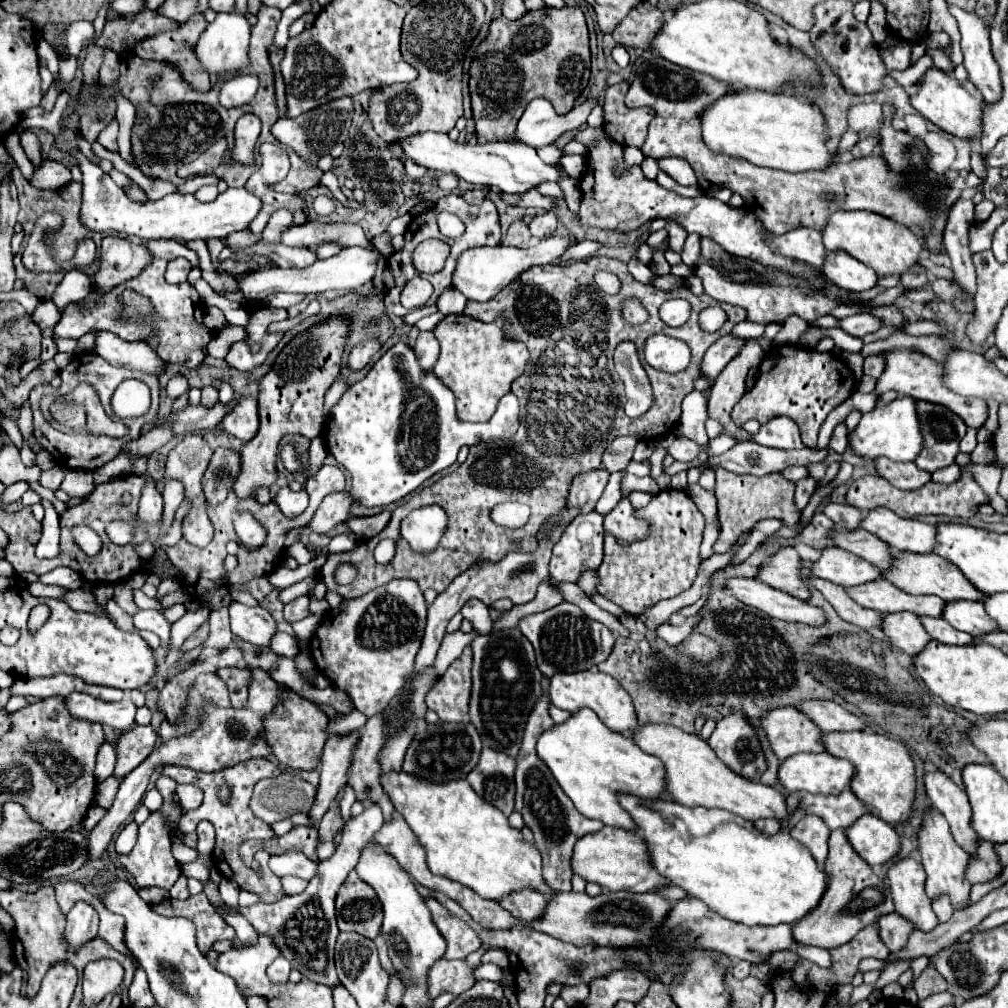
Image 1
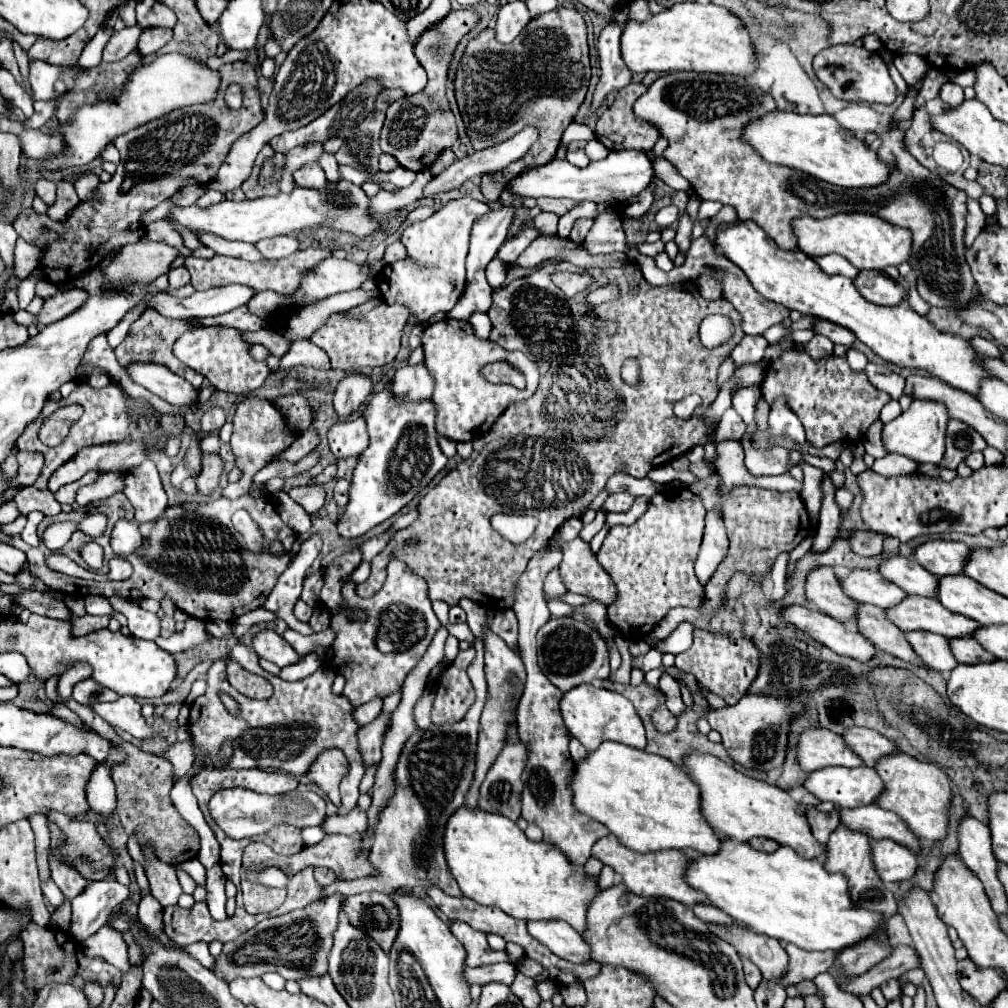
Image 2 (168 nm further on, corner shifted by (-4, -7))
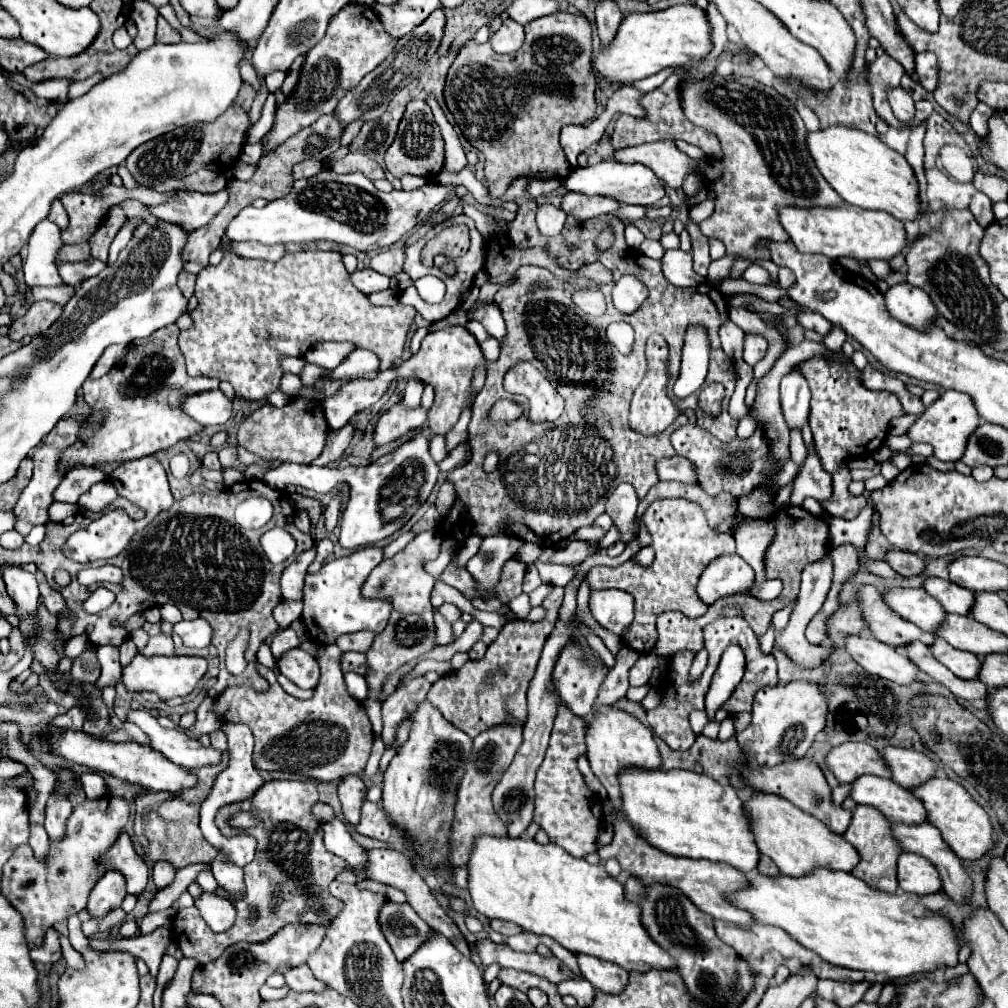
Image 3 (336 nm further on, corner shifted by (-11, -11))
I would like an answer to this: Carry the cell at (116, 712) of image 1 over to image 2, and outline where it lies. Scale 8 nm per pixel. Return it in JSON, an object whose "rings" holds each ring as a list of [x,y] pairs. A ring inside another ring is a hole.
{"rings":[[[119,697],[113,703],[97,703],[91,705],[91,709],[111,727],[123,729],[137,739],[149,739],[153,735],[153,729],[141,715],[141,705],[133,697]]]}

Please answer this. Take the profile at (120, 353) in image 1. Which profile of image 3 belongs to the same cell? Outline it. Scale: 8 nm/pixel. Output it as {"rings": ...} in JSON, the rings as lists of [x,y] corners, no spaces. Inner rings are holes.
{"rings":[[[220,389],[196,393],[184,399],[184,411],[202,425],[224,425],[232,417],[232,399]]]}

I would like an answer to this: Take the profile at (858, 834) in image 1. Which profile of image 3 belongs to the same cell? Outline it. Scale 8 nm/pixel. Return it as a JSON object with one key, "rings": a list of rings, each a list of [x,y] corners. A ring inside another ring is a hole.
{"rings":[[[902,853],[898,859],[898,885],[902,891],[916,893],[916,895],[928,895],[938,893],[942,889],[940,875],[936,873],[936,867],[914,853]]]}

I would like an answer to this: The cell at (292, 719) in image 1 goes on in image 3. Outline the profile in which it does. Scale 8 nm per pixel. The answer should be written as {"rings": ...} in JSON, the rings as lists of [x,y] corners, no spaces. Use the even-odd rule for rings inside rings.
{"rings":[[[348,775],[338,785],[338,797],[342,801],[342,811],[348,823],[358,825],[360,807],[366,799],[366,785],[358,775]]]}

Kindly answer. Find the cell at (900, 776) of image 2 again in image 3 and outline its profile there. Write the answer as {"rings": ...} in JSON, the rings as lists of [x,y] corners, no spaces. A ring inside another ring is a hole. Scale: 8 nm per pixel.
{"rings":[[[936,777],[936,779],[930,779],[928,783],[916,787],[912,793],[924,803],[924,807],[928,811],[928,821],[940,829],[944,841],[948,841],[948,845],[960,859],[976,861],[976,859],[986,857],[994,849],[996,837],[994,837],[994,829],[992,829],[988,813],[984,811],[984,807],[980,807],[972,799],[972,795],[960,783],[956,783],[948,777],[944,777],[944,779]]]}

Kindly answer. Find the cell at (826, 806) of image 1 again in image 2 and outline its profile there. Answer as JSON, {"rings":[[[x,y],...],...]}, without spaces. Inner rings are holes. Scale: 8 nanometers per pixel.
{"rings":[[[875,803],[855,809],[841,807],[839,815],[845,827],[849,827],[851,831],[861,831],[871,839],[893,839],[913,851],[919,851],[921,847],[921,841],[907,829],[907,825],[895,813],[885,811]]]}

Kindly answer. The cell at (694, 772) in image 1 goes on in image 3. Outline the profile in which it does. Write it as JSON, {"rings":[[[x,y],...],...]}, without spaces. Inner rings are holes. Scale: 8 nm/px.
{"rings":[[[752,793],[752,797],[744,803],[744,809],[752,819],[760,853],[768,855],[788,877],[802,877],[802,873],[812,873],[816,867],[850,873],[860,863],[858,851],[844,841],[842,835],[832,833],[822,821],[800,811],[782,797],[770,793]]]}

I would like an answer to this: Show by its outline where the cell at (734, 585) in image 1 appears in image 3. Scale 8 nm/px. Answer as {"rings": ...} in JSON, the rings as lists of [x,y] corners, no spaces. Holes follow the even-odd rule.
{"rings":[[[870,635],[848,637],[846,647],[848,655],[872,675],[884,677],[898,685],[910,685],[914,681],[920,681],[918,667],[908,659],[902,649],[884,645]]]}

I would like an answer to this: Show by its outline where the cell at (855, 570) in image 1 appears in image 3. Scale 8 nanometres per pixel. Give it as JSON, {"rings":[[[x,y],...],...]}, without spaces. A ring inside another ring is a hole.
{"rings":[[[892,589],[884,591],[884,599],[898,615],[932,635],[936,635],[948,615],[946,609],[942,609],[942,605],[924,589]]]}

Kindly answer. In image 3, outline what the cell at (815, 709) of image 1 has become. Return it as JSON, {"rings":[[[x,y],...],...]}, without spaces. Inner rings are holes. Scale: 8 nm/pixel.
{"rings":[[[886,747],[886,749],[882,749],[882,755],[892,769],[892,779],[910,791],[916,785],[936,777],[938,765],[920,751]]]}

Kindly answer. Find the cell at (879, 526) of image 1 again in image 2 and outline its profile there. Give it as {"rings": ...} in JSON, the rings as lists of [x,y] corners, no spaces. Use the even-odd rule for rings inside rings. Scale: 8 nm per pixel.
{"rings":[[[933,539],[913,549],[913,559],[933,575],[963,573],[963,565],[969,557],[969,547],[961,541]]]}

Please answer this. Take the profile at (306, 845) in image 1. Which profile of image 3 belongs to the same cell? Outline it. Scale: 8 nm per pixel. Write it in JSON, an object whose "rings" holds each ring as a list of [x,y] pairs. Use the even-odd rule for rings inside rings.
{"rings":[[[372,849],[368,851],[368,879],[396,887],[400,891],[406,893],[408,903],[412,905],[412,909],[438,933],[442,933],[444,937],[448,937],[448,941],[452,941],[452,945],[456,945],[456,949],[460,949],[460,953],[464,953],[466,957],[470,957],[470,945],[464,939],[464,935],[460,933],[460,929],[456,927],[456,923],[448,917],[448,913],[442,909],[442,905],[436,901],[434,893],[428,889],[428,885],[424,883],[424,879],[418,875],[416,869],[412,869],[412,863],[408,861],[408,857],[404,853],[392,851],[392,849]]]}

